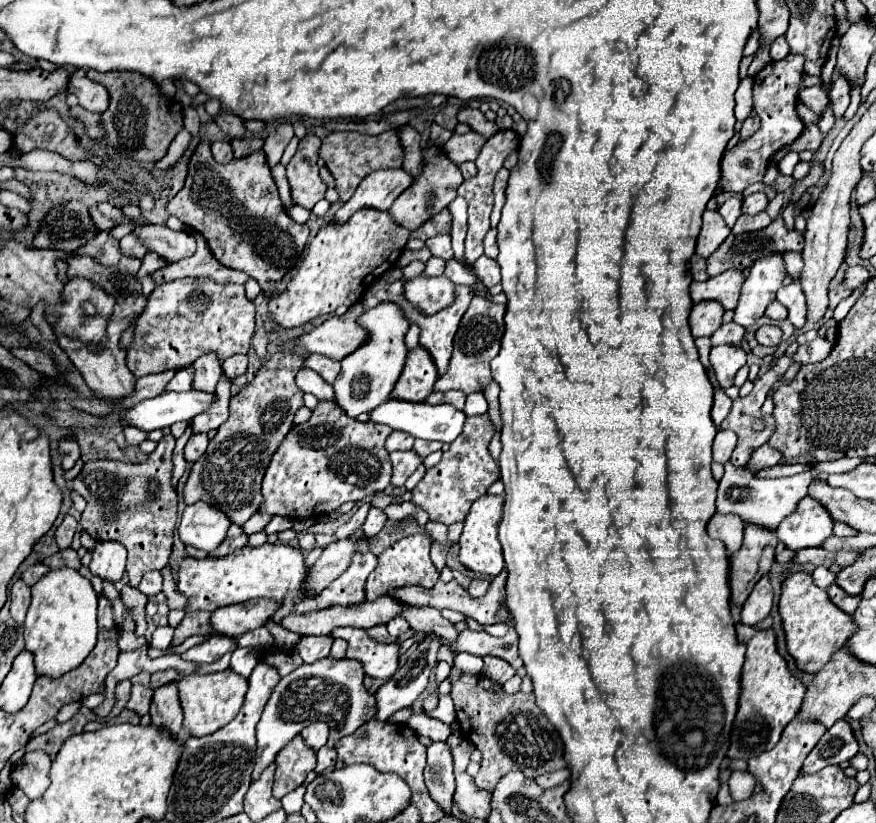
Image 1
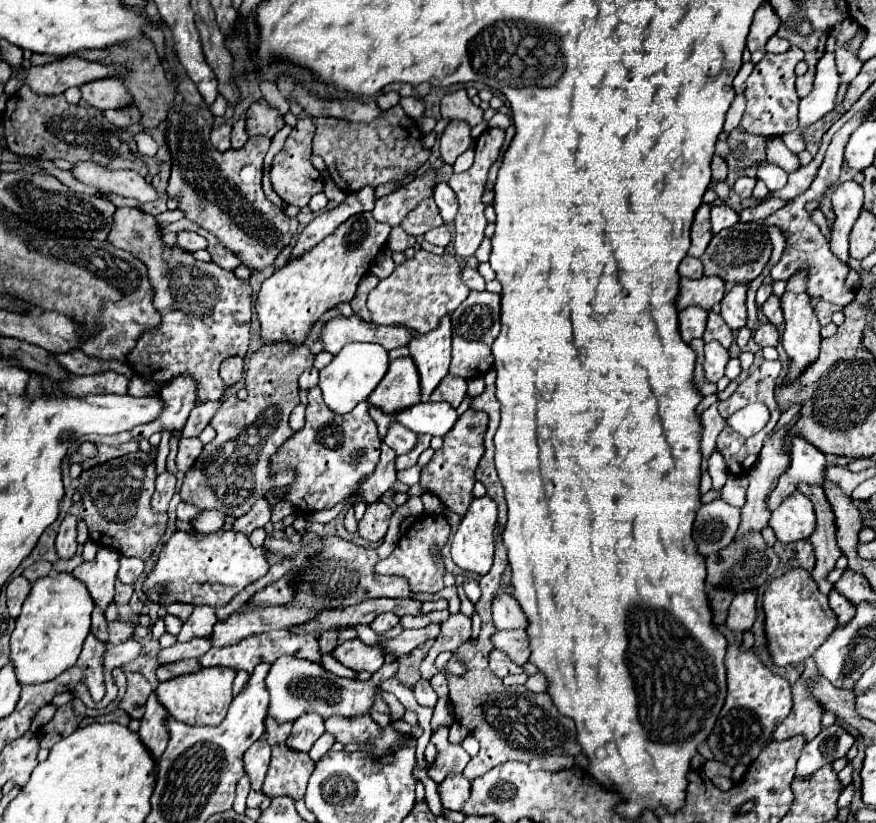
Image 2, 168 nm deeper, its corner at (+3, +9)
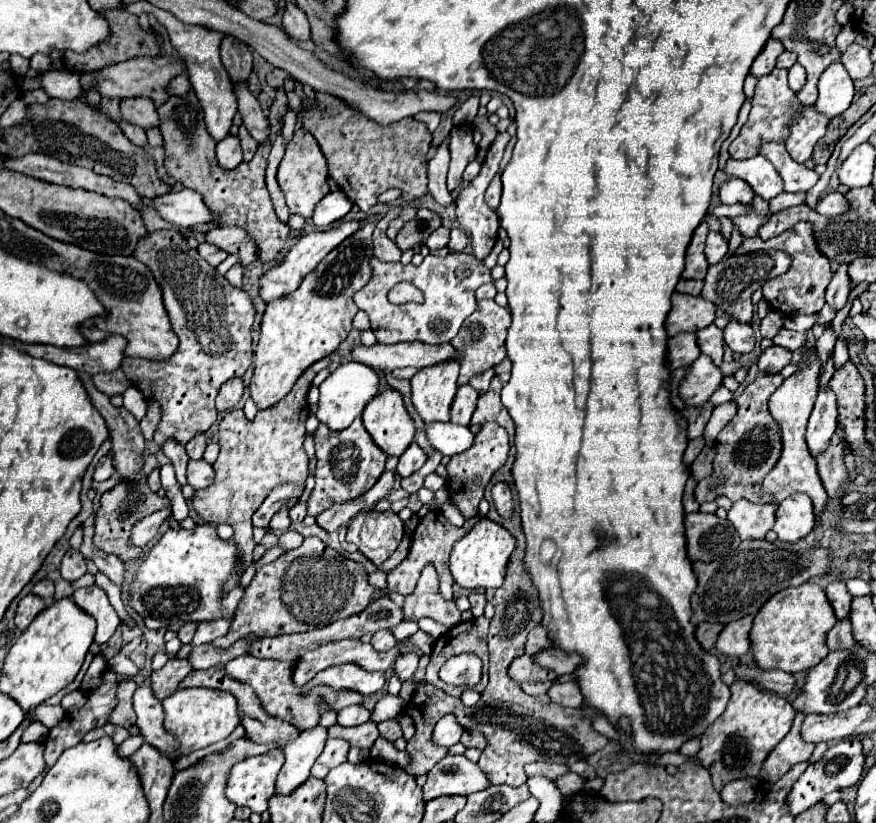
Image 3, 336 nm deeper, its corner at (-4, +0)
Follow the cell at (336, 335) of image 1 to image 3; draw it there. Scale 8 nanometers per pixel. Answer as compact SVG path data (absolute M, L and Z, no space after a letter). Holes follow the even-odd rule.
M398 342L398 344L382 344L374 346L354 346L352 358L356 362L364 362L376 370L396 370L396 368L424 368L428 364L438 364L440 360L458 360L452 344L430 346L424 342Z

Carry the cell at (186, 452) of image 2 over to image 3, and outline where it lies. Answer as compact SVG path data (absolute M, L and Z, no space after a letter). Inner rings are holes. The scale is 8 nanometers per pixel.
M204 458L190 460L188 462L188 470L186 470L186 478L188 478L188 484L194 490L200 490L200 488L206 488L208 484L212 484L214 470L212 470L212 466Z

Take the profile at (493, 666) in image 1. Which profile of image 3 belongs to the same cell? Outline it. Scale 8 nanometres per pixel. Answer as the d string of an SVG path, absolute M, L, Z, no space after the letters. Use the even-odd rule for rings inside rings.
M528 654L518 656L516 660L512 660L510 668L508 668L508 676L522 684L522 682L546 682L546 680L556 680L554 672L548 672L544 668L536 668L536 664L532 664L532 658Z

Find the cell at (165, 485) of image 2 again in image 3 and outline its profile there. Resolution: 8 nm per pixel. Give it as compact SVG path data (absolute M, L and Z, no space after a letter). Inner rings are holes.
M166 506L166 508L158 510L158 512L146 516L144 520L140 520L140 522L132 528L132 538L130 538L130 540L132 540L136 546L146 546L146 544L158 534L160 524L162 524L170 514L172 514L172 512L170 512L170 506Z

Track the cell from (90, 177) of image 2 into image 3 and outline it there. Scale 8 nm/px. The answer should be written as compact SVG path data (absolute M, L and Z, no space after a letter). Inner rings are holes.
M188 188L158 196L152 200L152 206L158 210L158 214L164 220L180 228L188 228L200 222L210 222L214 218L212 212L206 208L202 196Z

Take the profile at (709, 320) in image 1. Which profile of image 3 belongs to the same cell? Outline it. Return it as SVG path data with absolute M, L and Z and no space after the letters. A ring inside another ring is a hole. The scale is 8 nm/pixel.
M680 332L668 340L668 362L672 368L692 364L700 356L700 346L694 332Z

